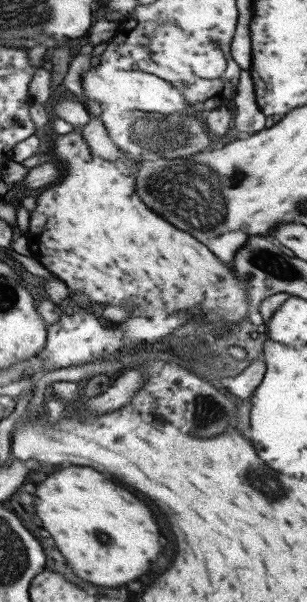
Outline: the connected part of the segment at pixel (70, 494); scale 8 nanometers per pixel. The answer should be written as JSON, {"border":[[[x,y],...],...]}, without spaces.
{"border":[[[70,466],[46,476],[34,490],[36,514],[44,522],[44,528],[52,534],[56,548],[62,552],[72,572],[86,582],[98,586],[124,586],[130,580],[142,578],[152,570],[152,562],[164,552],[160,544],[160,526],[156,514],[140,502],[134,494],[106,480],[100,472],[86,466]]]}

